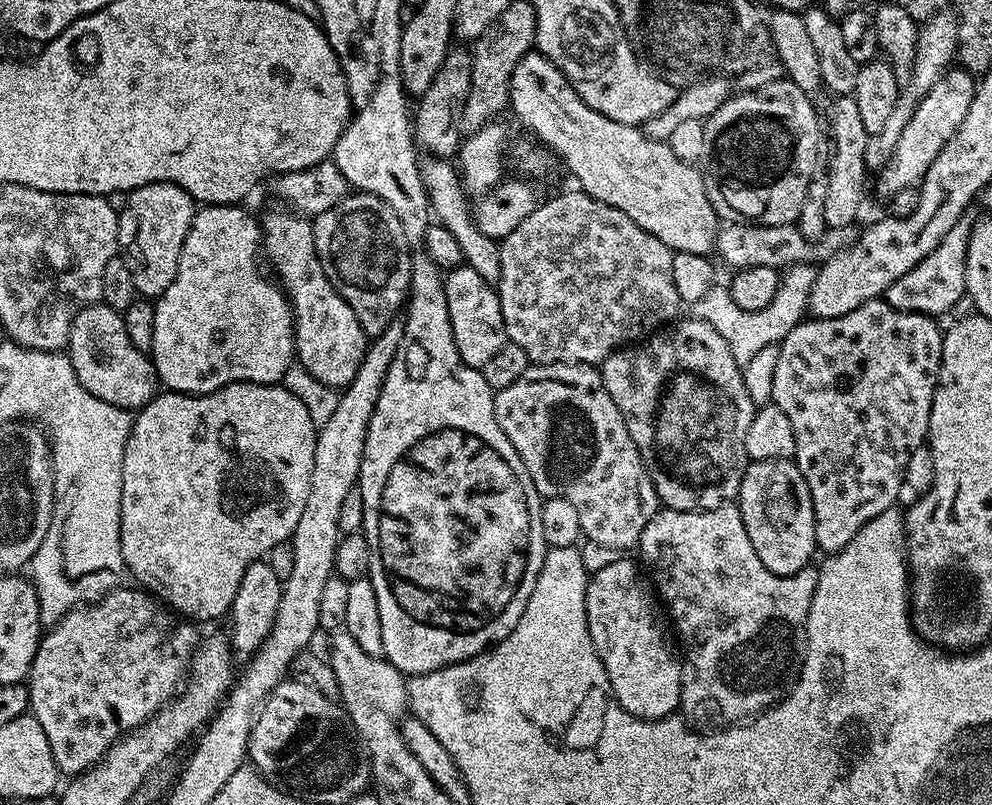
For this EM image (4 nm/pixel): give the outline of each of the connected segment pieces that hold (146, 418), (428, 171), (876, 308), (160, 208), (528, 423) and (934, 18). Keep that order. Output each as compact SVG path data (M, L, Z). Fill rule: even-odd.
M227 384L217 392L189 394L187 392L161 391L152 401L135 413L132 433L126 442L122 458L122 502L120 503L120 545L127 575L133 576L141 589L147 590L173 612L192 622L216 620L229 615L234 594L242 582L242 574L254 561L267 557L278 542L292 539L294 526L302 518L306 497L310 494L310 474L314 474L314 446L317 426L310 420L306 406L287 388L280 384Z
M441 156L424 158L420 160L420 177L428 191L428 207L435 223L446 226L446 230L450 230L450 234L458 238L464 251L464 264L473 268L487 284L499 285L502 274L500 244L491 240L486 234L482 234L482 230L478 230L475 219L469 213L468 216L464 213L466 193L457 165L451 159Z
M881 298L878 300L871 300L862 306L858 306L858 310L850 310L850 314L842 314L838 318L826 318L821 320L819 318L808 318L803 322L796 324L794 330L790 330L790 334L786 334L786 338L779 343L780 353L778 354L778 362L774 368L774 382L773 394L771 403L778 406L778 410L782 410L782 414L786 414L786 418L790 418L790 426L794 430L794 446L796 447L796 454L794 463L798 466L798 470L802 474L802 478L806 478L806 486L810 490L810 498L814 506L814 534L816 535L817 549L824 554L831 554L840 552L851 542L854 534L858 534L858 530L862 530L862 526L866 526L866 522L870 522L874 518L878 518L878 514L882 514L887 508L893 507L897 503L896 499L900 496L900 491L904 488L904 475L908 472L908 463L912 460L912 455L916 451L925 447L928 438L928 427L930 426L930 410L932 409L932 399L936 393L936 383L940 377L940 363L942 362L942 346L944 345L944 332L940 330L937 321L933 317L922 314L921 312L903 312L894 306L890 306L888 301Z
M147 184L141 188L133 188L128 193L126 206L118 215L120 218L118 254L126 262L126 266L130 266L130 274L134 277L137 293L144 298L159 298L176 277L182 246L186 242L186 234L190 230L190 222L194 215L192 196L186 190L179 188L177 184Z
M532 364L511 386L506 386L506 390L495 393L492 401L502 434L506 434L510 446L518 450L518 458L522 458L522 466L526 466L526 474L530 474L541 497L566 498L566 502L571 502L574 510L578 510L580 530L587 539L611 548L635 549L646 522L654 518L661 502L638 454L638 446L634 446L618 406L614 406L614 398L610 398L602 382L599 367L590 364Z
M948 10L937 11L929 15L921 23L918 46L915 50L915 64L912 67L912 72L901 87L898 102L896 102L894 106L894 111L890 114L889 121L885 123L886 128L868 138L866 146L866 164L869 171L877 172L889 161L891 154L894 152L895 143L898 142L899 135L902 134L903 127L906 126L907 122L909 122L910 118L913 116L913 111L917 106L917 102L929 92L934 82L936 82L953 63L956 56L958 28L957 17Z

